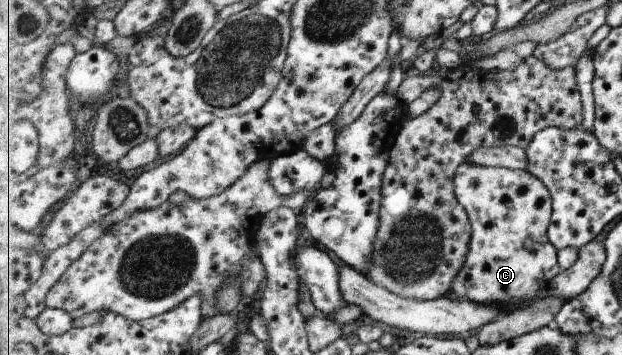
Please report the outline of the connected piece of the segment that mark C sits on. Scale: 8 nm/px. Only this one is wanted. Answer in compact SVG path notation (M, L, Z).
M468 161L458 168L454 182L457 199L469 211L473 233L465 265L446 296L479 305L509 305L514 310L529 307L540 299L541 291L549 288L553 278L564 271L559 260L559 250L549 237L549 226L553 221L553 196L549 187L526 169L485 167Z

